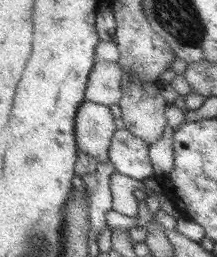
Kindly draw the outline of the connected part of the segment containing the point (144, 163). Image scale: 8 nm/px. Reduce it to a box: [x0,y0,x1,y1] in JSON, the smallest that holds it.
[110,128,156,181]

